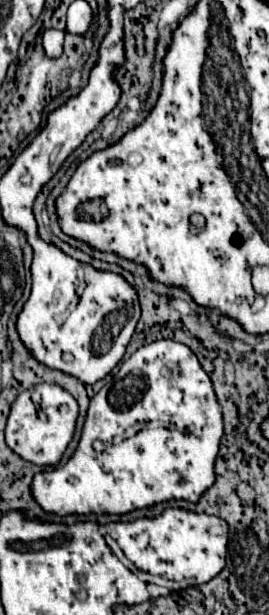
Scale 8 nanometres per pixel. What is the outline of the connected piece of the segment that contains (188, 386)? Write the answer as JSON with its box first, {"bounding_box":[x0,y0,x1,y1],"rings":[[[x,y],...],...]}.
{"bounding_box":[32,340,224,514],"rings":[[[160,340],[136,350],[124,360],[90,400],[84,432],[74,456],[66,466],[34,476],[32,494],[46,512],[66,514],[126,514],[136,508],[146,508],[164,500],[196,502],[204,488],[212,486],[214,460],[220,438],[224,434],[222,412],[216,400],[212,380],[200,366],[196,354],[180,342]]]}

